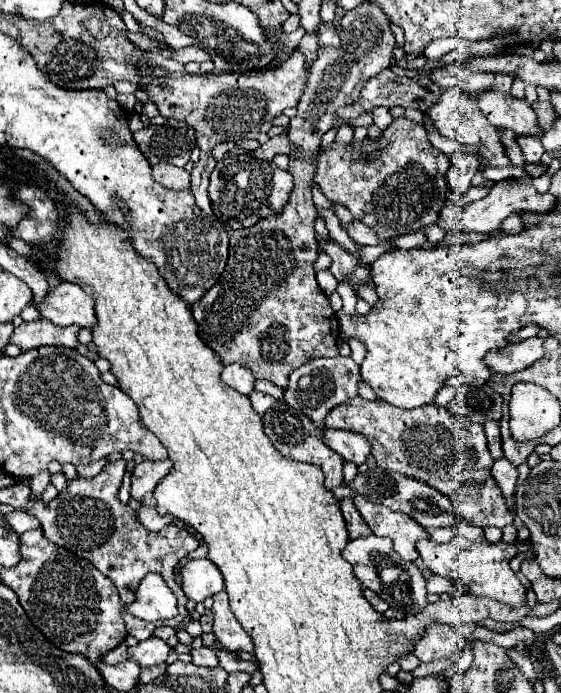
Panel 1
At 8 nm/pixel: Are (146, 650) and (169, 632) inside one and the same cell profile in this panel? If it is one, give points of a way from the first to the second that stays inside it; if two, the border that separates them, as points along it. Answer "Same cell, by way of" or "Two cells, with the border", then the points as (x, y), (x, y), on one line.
Two cells, with the border (153, 636), (163, 639), (173, 649)

